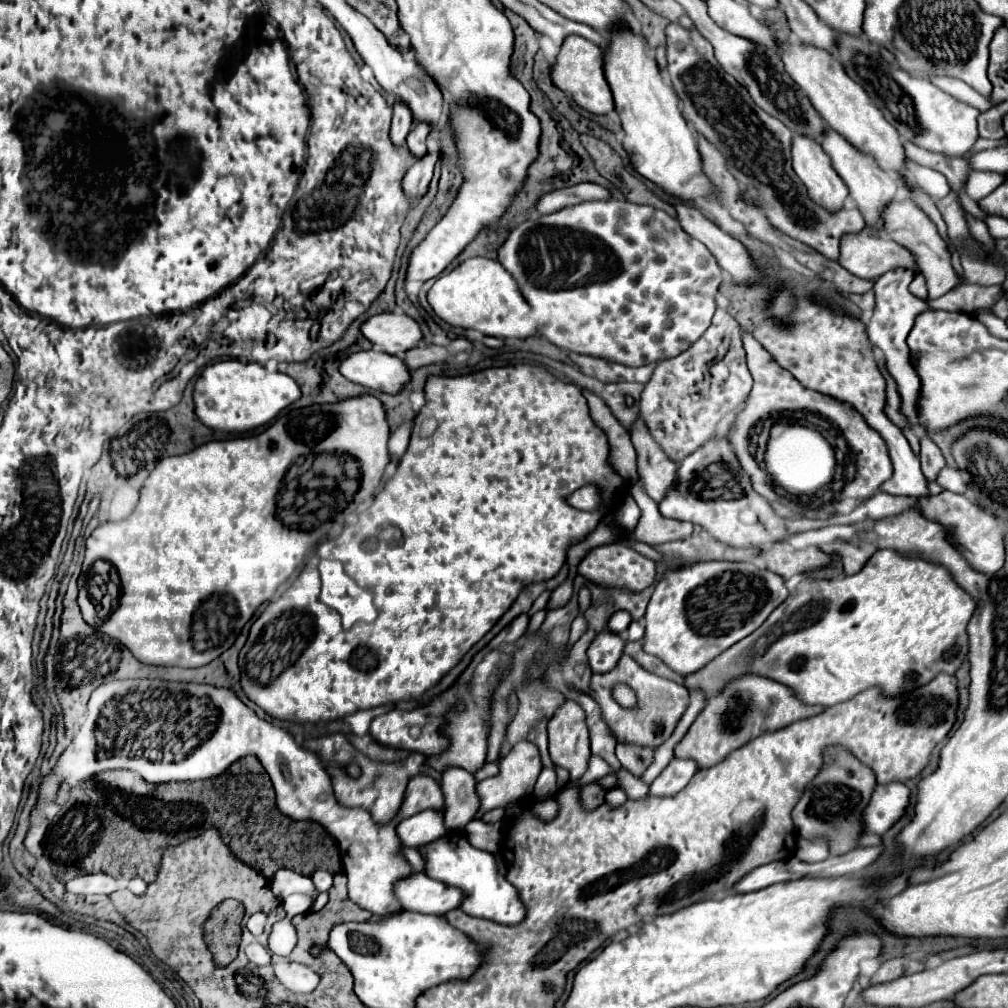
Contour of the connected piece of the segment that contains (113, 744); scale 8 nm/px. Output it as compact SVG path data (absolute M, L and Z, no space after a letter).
M119 679L99 685L89 699L87 705L87 719L81 725L79 733L75 735L73 743L63 753L61 761L65 765L67 775L77 781L85 781L101 771L109 769L131 769L139 773L149 783L169 783L169 781L195 781L195 779L209 779L224 773L235 761L247 755L259 757L265 771L269 773L275 793L277 793L277 807L283 815L291 819L311 819L321 823L341 847L344 872L348 877L348 897L362 909L367 909L374 915L389 915L399 913L403 907L395 897L395 883L411 877L415 871L401 855L401 839L397 837L399 821L425 811L445 811L445 797L439 783L433 777L417 775L407 785L407 795L403 799L401 809L389 823L377 823L365 809L347 809L341 807L333 795L331 777L327 773L325 761L295 743L293 735L273 723L259 719L253 709L249 709L241 699L223 687L213 687L205 683L175 683L175 681L161 681L161 679Z

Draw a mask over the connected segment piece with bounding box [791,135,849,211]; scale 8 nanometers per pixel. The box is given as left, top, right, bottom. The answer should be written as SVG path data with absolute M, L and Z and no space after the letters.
M795 135L791 141L793 169L805 183L809 197L823 205L827 211L837 211L843 207L849 191L841 177L835 173L829 155L823 147L805 135Z

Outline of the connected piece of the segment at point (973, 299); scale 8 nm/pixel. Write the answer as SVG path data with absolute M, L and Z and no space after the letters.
M963 283L959 287L955 287L955 291L945 293L943 297L929 301L931 309L947 309L947 311L965 311L965 313L973 313L975 309L983 309L983 307L993 307L997 303L997 299L1003 295L1003 289L999 285L993 287L981 287L981 285L973 285L973 283Z

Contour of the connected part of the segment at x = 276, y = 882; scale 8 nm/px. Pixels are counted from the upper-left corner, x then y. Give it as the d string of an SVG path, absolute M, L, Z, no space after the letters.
M279 869L275 873L275 879L271 879L271 891L279 899L289 897L291 893L315 895L315 887L311 887L311 879L295 873L295 871L289 871L289 869Z

